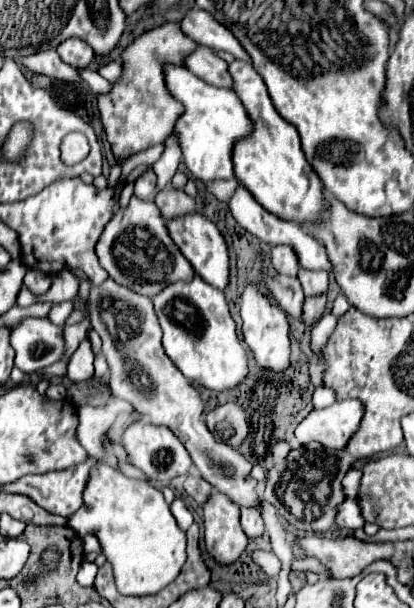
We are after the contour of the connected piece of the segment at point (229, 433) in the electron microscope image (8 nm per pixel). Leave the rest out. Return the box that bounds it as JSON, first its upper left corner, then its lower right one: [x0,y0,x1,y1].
[207,403,249,447]

